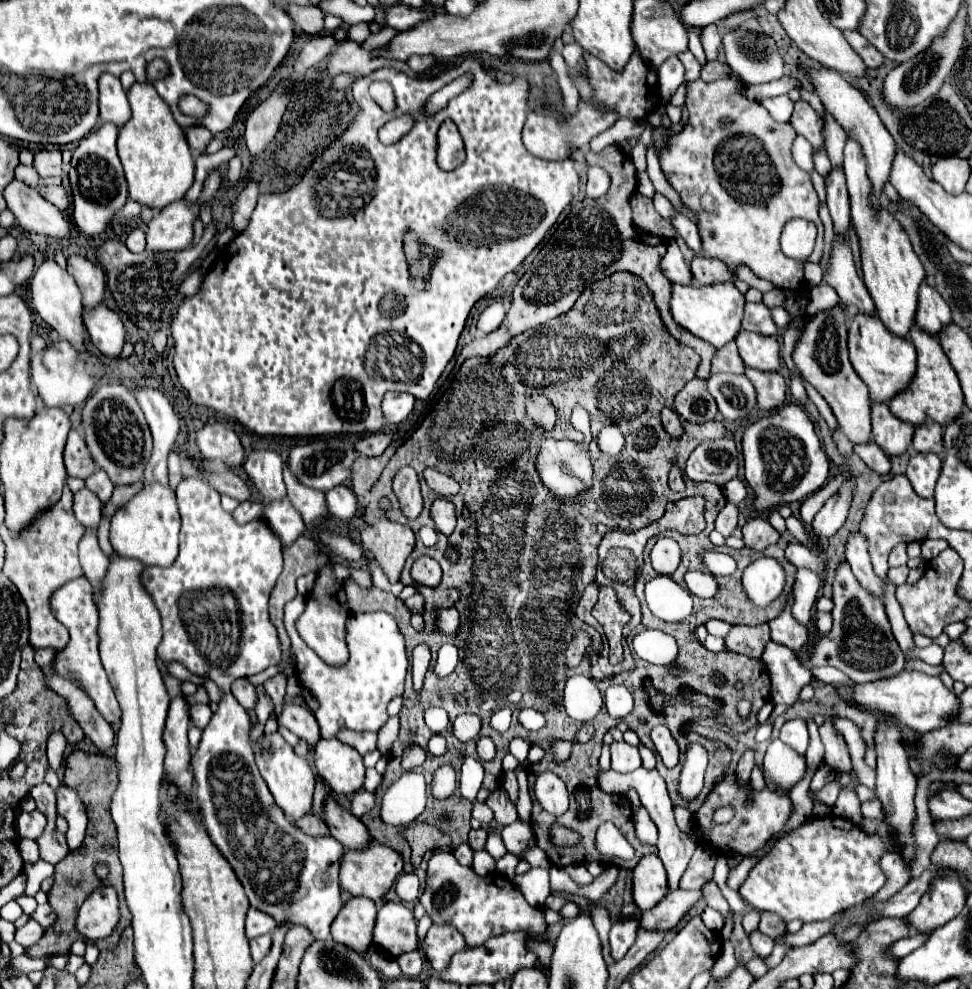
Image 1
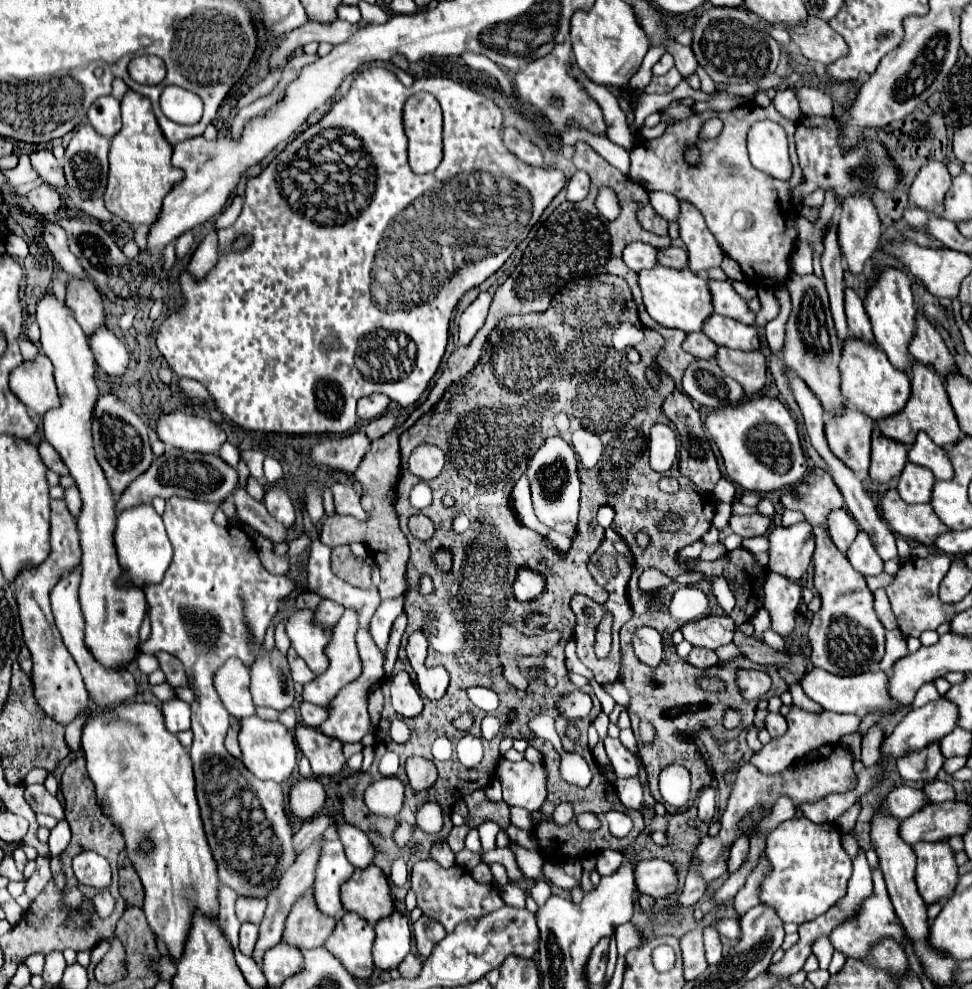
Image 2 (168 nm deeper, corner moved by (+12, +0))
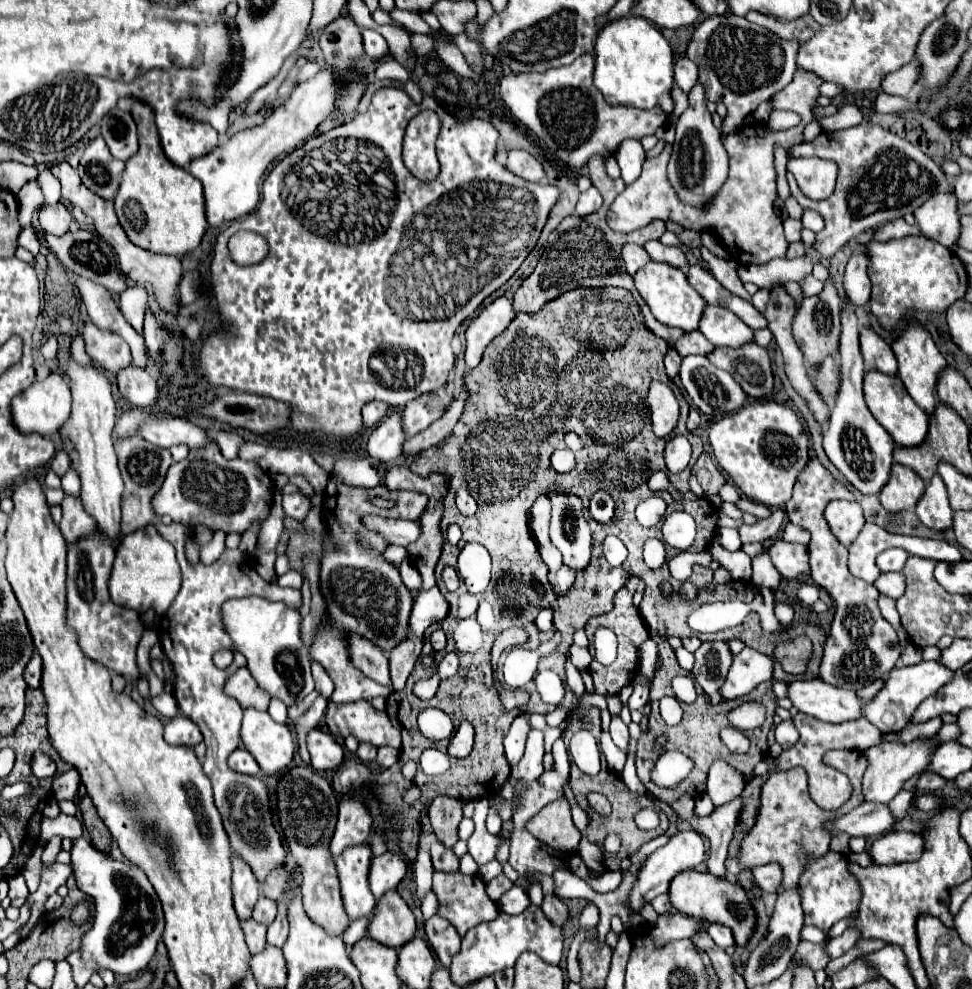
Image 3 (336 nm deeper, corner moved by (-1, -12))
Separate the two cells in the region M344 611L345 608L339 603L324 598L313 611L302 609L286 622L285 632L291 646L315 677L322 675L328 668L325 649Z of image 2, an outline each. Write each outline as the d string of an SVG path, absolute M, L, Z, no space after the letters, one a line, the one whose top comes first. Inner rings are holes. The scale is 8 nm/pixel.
M324 598L313 610L313 624L318 625L325 631L332 632L339 622L338 620L342 618L344 611L345 608L339 603Z
M302 609L295 612L286 622L285 632L290 639L291 646L297 655L307 664L315 677L322 675L329 665L325 649L332 639L332 632L313 624L313 611Z

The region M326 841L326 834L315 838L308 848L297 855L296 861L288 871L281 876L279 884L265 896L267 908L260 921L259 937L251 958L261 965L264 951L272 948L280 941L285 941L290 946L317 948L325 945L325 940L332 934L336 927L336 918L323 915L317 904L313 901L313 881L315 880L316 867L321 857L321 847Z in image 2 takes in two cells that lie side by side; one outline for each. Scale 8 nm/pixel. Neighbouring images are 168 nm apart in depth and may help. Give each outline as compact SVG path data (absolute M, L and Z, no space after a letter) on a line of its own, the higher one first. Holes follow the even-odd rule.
M326 834L321 835L319 838L315 838L314 841L308 845L308 848L297 855L296 861L292 864L292 867L288 868L288 871L284 872L284 875L281 876L276 888L272 889L272 891L265 896L265 899L267 900L267 908L262 921L260 921L259 937L256 942L254 953L251 955L253 961L257 964L261 965L264 951L268 951L268 948L272 948L275 944L283 941L284 925L287 916L292 909L292 905L295 904L299 897L304 895L304 892L308 891L310 887L313 887L316 867L321 857L321 847L324 845L325 841Z
M313 887L296 900L287 916L283 930L283 941L290 946L317 948L336 927L336 918L323 915L313 901Z

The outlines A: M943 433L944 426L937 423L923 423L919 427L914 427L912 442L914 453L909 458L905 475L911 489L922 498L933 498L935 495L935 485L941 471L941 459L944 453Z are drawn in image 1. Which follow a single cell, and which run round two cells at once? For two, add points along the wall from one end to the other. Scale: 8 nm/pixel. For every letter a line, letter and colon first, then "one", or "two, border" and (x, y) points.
A: two, border (914, 452), (932, 451), (941, 456)

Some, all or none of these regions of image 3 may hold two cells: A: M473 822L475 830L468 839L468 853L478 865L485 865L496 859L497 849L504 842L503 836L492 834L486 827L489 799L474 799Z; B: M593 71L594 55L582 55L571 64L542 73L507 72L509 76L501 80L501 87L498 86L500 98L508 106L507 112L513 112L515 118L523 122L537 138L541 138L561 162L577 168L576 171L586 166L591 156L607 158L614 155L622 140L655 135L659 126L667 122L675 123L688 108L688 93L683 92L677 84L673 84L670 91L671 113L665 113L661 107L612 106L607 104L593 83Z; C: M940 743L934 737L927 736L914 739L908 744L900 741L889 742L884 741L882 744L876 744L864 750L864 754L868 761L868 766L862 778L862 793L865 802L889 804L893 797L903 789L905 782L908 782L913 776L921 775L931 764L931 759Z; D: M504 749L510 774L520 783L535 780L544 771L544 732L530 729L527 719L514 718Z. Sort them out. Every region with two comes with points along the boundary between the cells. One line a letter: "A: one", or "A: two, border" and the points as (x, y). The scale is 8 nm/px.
A: one
B: one
C: one
D: two, border (530, 729), (525, 740), (522, 755), (511, 769)

